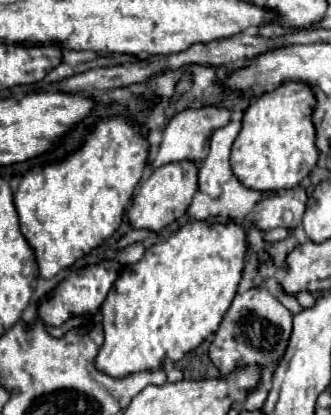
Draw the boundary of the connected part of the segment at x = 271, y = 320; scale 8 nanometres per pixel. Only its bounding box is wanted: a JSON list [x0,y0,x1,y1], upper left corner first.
[209,285,293,375]

